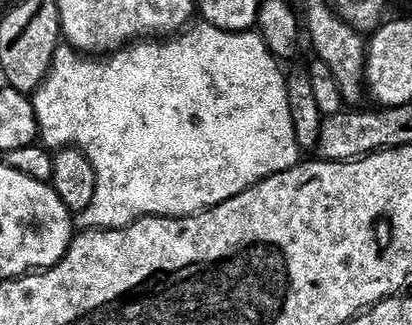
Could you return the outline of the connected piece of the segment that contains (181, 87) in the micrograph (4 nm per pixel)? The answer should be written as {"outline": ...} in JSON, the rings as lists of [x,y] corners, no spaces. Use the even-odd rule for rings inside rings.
{"outline":[[[205,24],[196,26],[187,29],[181,36],[170,36],[165,40],[139,40],[105,56],[87,56],[69,44],[59,45],[50,74],[42,82],[42,87],[34,91],[32,101],[43,143],[59,142],[59,147],[81,150],[90,162],[96,164],[98,191],[92,204],[77,215],[76,222],[79,227],[87,230],[120,230],[140,221],[141,218],[189,218],[192,214],[201,214],[203,210],[210,210],[232,200],[240,192],[252,188],[257,182],[271,178],[273,174],[298,165],[300,149],[296,128],[293,127],[292,108],[289,107],[288,78],[286,74],[282,75],[282,70],[278,67],[281,66],[279,59],[267,48],[262,35],[257,32],[233,34]]]}

